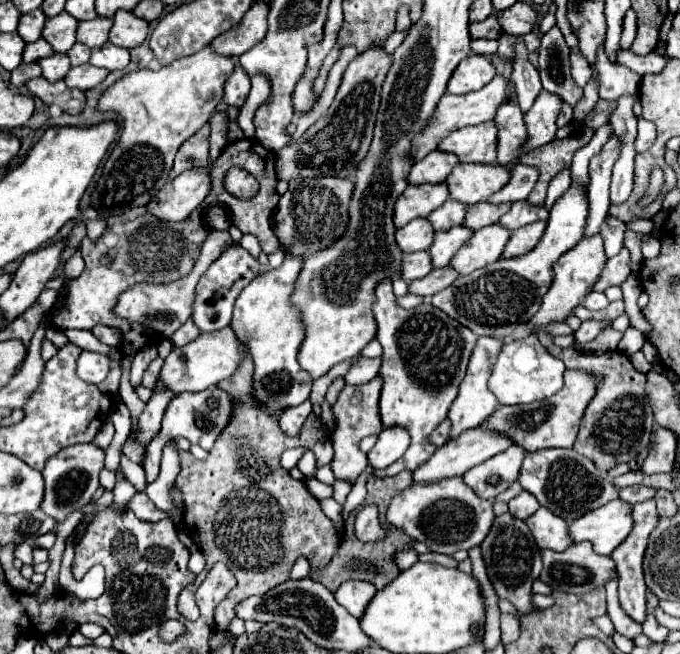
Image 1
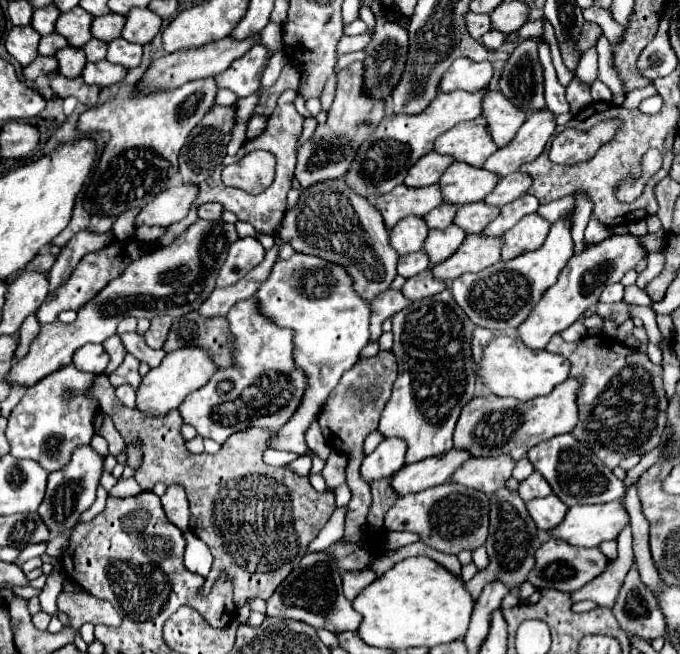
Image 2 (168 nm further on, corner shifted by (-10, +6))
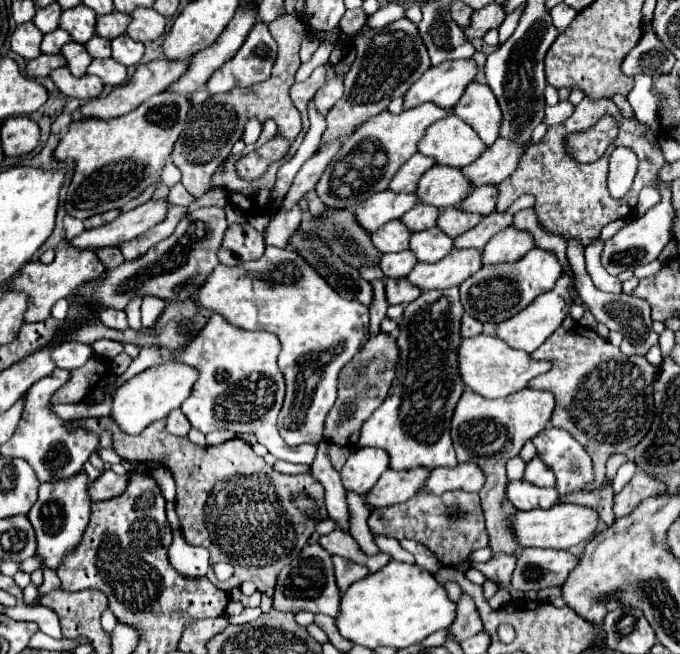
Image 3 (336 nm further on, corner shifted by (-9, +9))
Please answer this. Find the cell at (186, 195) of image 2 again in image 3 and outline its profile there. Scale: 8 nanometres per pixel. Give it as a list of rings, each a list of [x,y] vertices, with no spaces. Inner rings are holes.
[[[149,200],[129,212],[119,214],[113,222],[95,228],[95,230],[85,230],[75,238],[69,238],[67,244],[79,250],[85,248],[105,248],[105,246],[121,246],[125,240],[133,240],[165,220],[169,210],[167,200]]]

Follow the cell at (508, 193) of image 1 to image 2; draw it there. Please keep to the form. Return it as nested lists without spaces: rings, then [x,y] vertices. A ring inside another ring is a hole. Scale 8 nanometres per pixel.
[[[516,171],[514,175],[508,175],[508,177],[500,177],[498,183],[496,183],[496,189],[486,195],[486,203],[488,205],[496,205],[496,207],[502,207],[518,197],[522,197],[526,193],[526,189],[530,187],[530,179],[528,175],[522,175],[520,171]]]

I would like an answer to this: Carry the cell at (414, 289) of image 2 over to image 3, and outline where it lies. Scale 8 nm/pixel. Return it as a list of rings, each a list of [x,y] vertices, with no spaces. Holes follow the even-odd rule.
[[[387,278],[385,280],[387,290],[387,302],[389,304],[409,304],[417,296],[421,296],[421,288],[413,286],[407,278]]]

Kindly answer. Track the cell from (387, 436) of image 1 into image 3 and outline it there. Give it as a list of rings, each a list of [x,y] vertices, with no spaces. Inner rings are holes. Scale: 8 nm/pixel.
[[[361,448],[353,452],[341,468],[341,480],[347,490],[367,494],[381,474],[389,470],[389,454],[381,448]]]

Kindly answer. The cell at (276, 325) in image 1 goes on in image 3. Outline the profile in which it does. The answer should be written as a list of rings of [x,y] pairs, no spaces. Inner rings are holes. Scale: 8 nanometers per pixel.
[[[213,314],[209,318],[207,326],[195,336],[195,340],[191,340],[175,356],[177,360],[199,370],[199,380],[195,382],[191,396],[185,400],[185,408],[181,406],[181,410],[185,410],[185,416],[191,422],[191,426],[201,430],[203,434],[213,432],[213,430],[231,430],[237,436],[255,434],[259,438],[259,442],[269,450],[269,454],[273,454],[277,460],[295,462],[295,464],[311,464],[314,461],[315,452],[317,452],[314,445],[301,444],[301,446],[291,448],[281,440],[281,436],[277,432],[275,422],[277,422],[277,414],[279,414],[279,410],[283,406],[283,398],[285,398],[285,378],[277,366],[279,352],[281,352],[281,342],[275,334],[243,330],[243,328],[229,324],[219,314]]]

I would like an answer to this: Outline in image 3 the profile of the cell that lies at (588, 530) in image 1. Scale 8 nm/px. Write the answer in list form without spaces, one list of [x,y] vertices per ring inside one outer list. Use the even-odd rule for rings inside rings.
[[[559,502],[549,510],[529,510],[519,512],[511,520],[513,532],[519,540],[519,548],[537,546],[537,548],[557,548],[557,550],[569,550],[581,542],[587,542],[593,538],[597,524],[599,524],[599,512],[591,506],[583,504],[571,504],[571,502]]]

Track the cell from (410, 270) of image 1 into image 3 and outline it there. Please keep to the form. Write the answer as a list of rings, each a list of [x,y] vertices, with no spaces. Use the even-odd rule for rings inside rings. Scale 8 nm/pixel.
[[[411,250],[395,252],[395,254],[383,254],[381,256],[381,270],[387,278],[405,278],[417,264],[417,256],[413,256]]]

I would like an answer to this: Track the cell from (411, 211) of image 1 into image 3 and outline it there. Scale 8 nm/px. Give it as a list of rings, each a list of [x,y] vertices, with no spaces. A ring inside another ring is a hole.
[[[385,190],[361,202],[355,210],[355,216],[357,216],[357,222],[367,232],[375,232],[379,226],[387,224],[389,220],[401,218],[405,212],[415,208],[417,202],[419,202],[417,194],[395,194],[391,190]]]

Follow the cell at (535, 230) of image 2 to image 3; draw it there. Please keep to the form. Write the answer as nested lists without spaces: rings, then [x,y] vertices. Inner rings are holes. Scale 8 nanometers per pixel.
[[[509,226],[501,230],[497,236],[489,240],[483,248],[483,264],[497,264],[497,262],[517,262],[525,256],[531,248],[535,248],[533,234],[527,230],[519,230],[517,226]]]

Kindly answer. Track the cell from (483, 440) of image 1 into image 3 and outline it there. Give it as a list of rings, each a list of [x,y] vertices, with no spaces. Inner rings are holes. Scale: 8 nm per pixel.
[[[431,468],[387,470],[379,478],[379,482],[367,492],[365,500],[375,508],[405,502],[425,486],[429,474],[431,474]]]

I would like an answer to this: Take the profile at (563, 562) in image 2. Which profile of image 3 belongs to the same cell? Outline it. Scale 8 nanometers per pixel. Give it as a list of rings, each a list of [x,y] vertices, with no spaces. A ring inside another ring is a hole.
[[[523,548],[517,558],[511,586],[521,592],[563,586],[577,564],[579,558],[567,550]]]

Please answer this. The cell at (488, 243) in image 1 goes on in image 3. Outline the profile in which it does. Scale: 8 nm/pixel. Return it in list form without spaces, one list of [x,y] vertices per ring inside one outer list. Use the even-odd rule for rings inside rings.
[[[465,248],[465,250],[453,250],[449,256],[441,258],[435,264],[419,262],[417,268],[407,276],[411,284],[419,286],[421,290],[439,290],[439,288],[451,288],[459,286],[463,280],[467,280],[471,274],[475,274],[481,264],[481,250]]]

